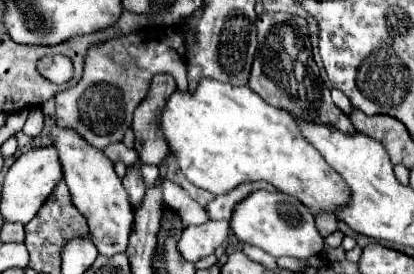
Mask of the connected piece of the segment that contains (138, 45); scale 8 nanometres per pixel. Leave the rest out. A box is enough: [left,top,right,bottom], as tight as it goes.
[56,27,188,149]

